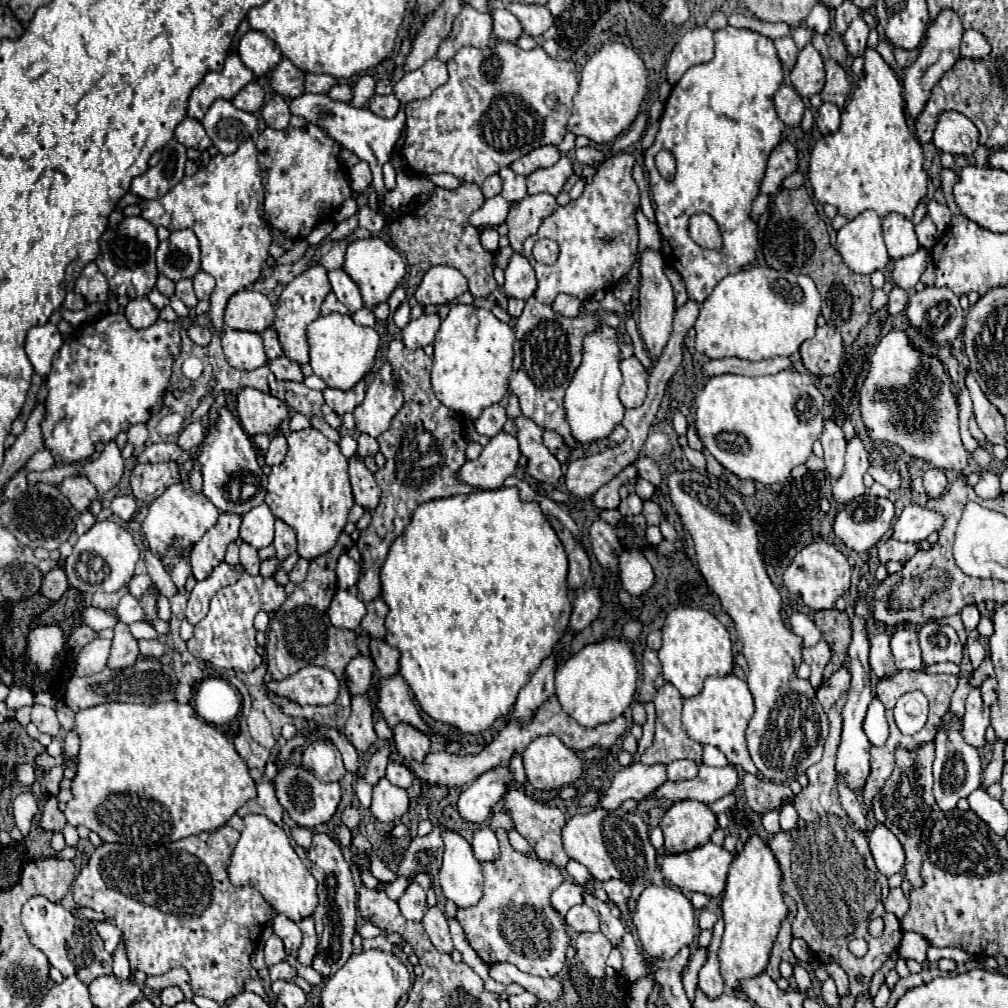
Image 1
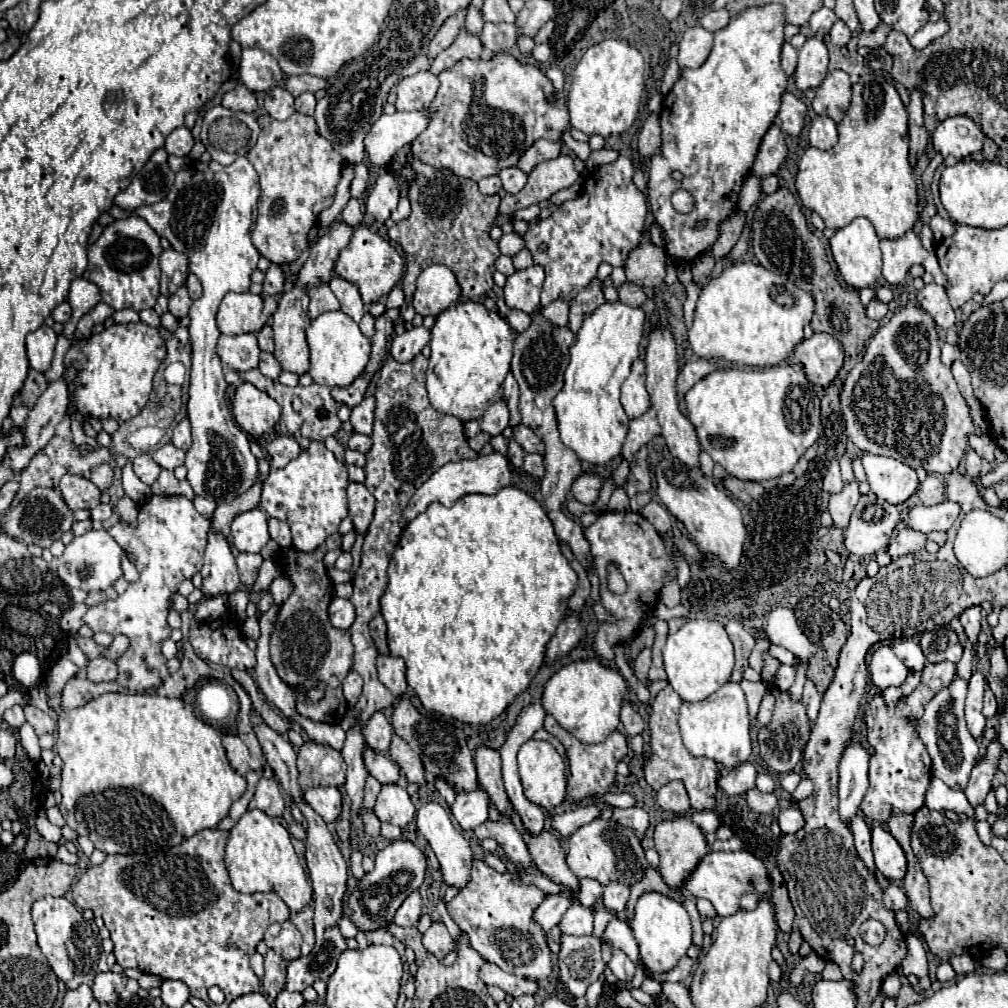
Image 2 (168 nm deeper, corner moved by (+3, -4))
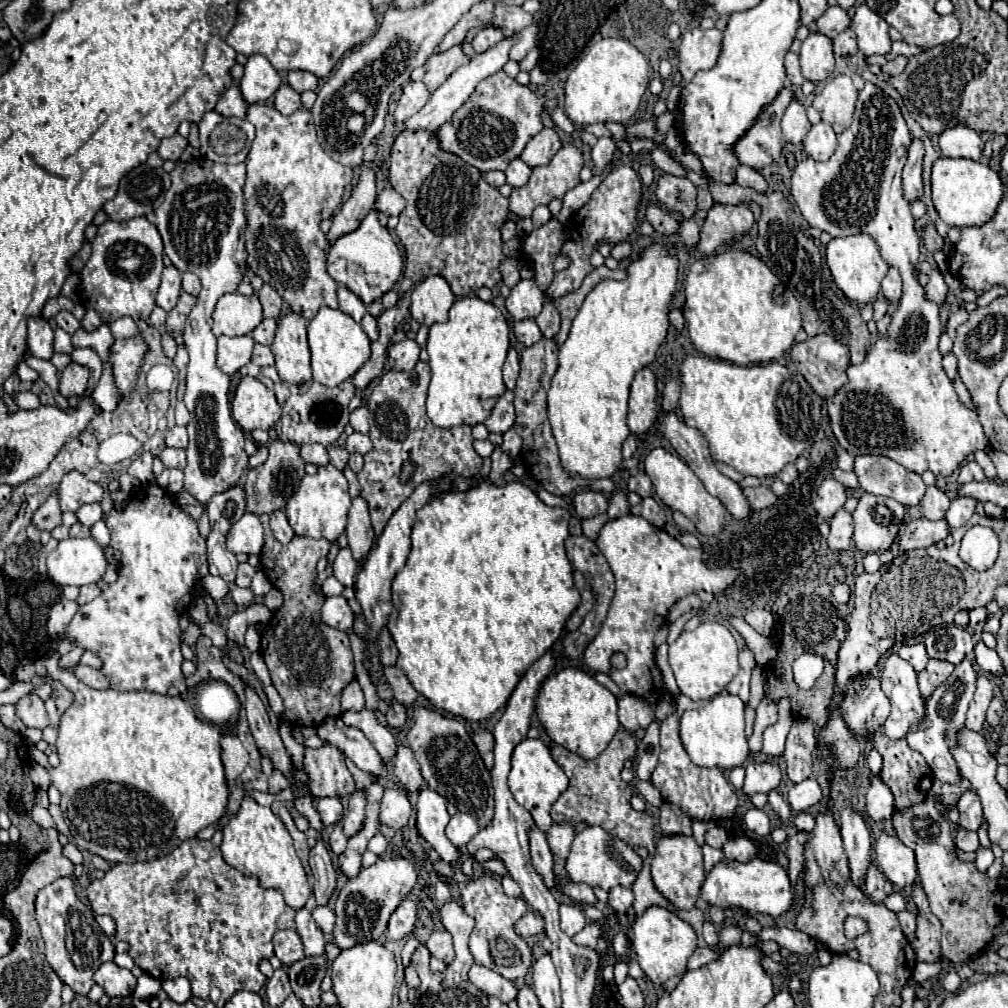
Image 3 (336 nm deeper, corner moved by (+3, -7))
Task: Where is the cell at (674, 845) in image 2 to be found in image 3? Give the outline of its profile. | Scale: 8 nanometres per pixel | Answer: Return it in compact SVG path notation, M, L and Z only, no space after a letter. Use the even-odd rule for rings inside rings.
M674 834L674 836L662 836L656 844L656 854L652 858L652 880L658 892L668 898L676 908L688 910L696 904L698 890L704 882L706 870L702 864L702 848L696 844L692 836Z

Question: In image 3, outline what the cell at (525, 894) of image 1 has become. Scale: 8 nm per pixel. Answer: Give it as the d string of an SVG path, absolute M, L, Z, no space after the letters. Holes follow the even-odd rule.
M484 872L478 878L472 878L460 894L462 894L460 904L464 912L476 920L476 926L470 934L470 952L476 964L498 972L506 980L512 980L512 982L524 980L524 976L528 974L534 962L534 956L528 942L514 930L514 924L528 912L526 900L506 896L500 880L492 876L490 872Z

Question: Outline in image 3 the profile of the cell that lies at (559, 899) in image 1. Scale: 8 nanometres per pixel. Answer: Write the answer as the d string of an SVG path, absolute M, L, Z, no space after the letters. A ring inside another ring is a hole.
M530 910L524 914L524 918L518 920L518 926L516 926L518 934L522 934L524 938L528 936L536 936L544 930L544 922L542 922L542 914L538 914L536 910Z

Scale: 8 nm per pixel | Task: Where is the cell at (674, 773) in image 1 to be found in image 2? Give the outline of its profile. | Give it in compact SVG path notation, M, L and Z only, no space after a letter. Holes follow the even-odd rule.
M672 781L672 783L664 785L658 791L656 799L658 799L658 805L662 807L662 811L668 811L674 817L686 817L690 813L688 793L680 781Z

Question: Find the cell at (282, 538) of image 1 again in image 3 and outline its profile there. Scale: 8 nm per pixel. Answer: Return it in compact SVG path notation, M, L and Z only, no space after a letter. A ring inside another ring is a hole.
M282 510L270 514L270 528L272 528L276 540L282 542L282 544L288 544L288 542L294 538L294 530L292 530L290 524L286 522L286 516L282 514Z

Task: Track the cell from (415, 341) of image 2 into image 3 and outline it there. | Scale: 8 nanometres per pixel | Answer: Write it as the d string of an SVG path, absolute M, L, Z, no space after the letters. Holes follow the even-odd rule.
M402 340L390 346L388 364L392 370L412 370L420 358L420 346L416 340Z

